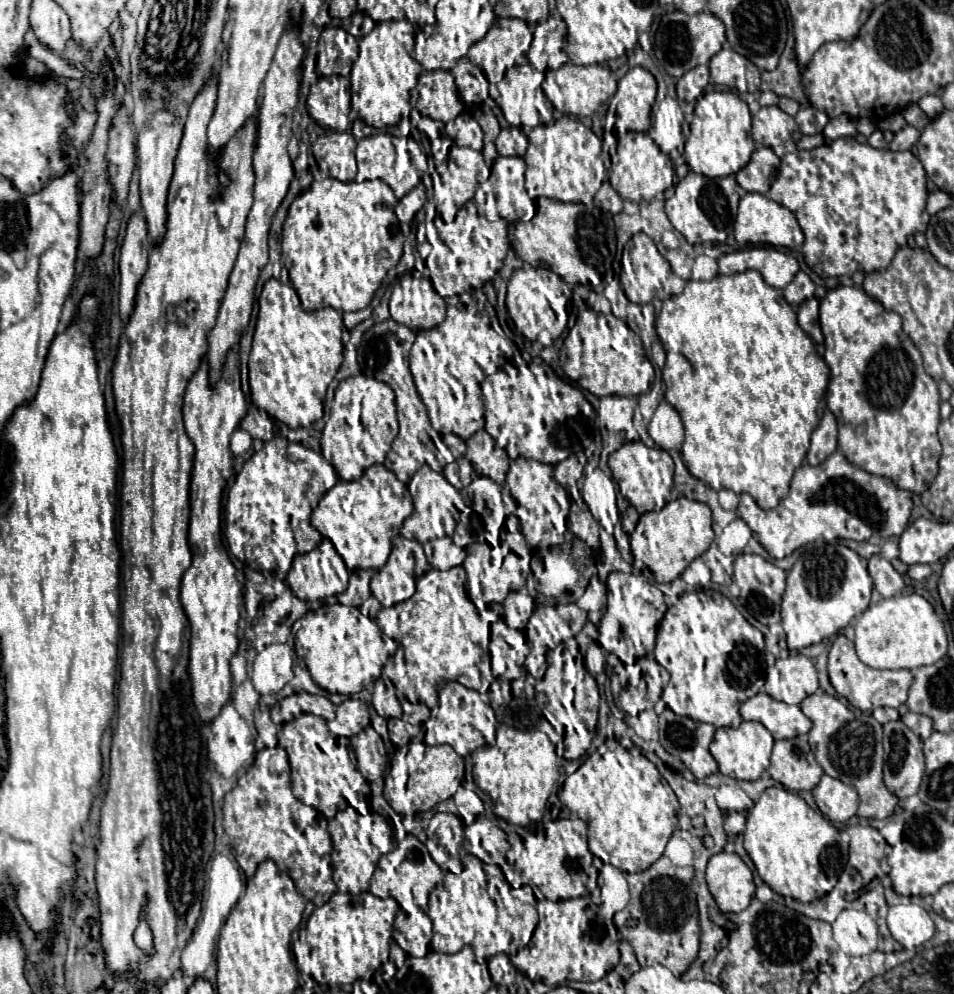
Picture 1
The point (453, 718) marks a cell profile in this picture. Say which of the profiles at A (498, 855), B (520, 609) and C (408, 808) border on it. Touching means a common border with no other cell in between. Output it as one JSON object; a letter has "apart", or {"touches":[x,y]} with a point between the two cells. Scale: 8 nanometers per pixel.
{"A":"apart","B":"apart","C":{"touches":[445,743]}}

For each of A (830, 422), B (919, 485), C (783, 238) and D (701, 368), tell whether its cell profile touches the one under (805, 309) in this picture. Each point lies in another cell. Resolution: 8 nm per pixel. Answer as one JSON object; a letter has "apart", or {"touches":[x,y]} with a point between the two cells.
{"A":"apart","B":{"touches":[819,322]},"C":"apart","D":{"touches":[801,328]}}

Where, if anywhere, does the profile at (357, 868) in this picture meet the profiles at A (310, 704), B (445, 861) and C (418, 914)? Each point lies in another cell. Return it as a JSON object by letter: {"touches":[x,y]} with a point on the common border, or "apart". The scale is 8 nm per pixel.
{"A":"apart","B":"apart","C":{"touches":[389,851]}}

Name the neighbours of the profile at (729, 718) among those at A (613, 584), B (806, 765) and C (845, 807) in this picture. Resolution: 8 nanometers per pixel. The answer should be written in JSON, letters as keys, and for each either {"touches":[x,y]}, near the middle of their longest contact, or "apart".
{"A":{"touches":[657,627]},"B":"apart","C":"apart"}

